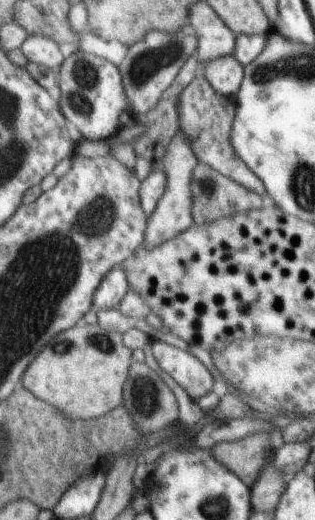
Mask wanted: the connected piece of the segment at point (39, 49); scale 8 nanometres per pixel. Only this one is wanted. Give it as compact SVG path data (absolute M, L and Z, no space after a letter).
M31 34L22 46L30 63L59 68L65 60L59 52L59 42L47 35Z

